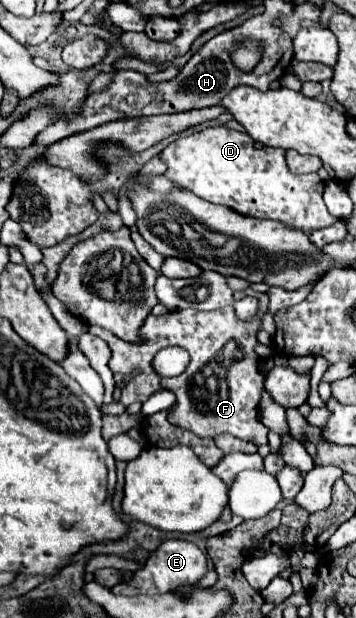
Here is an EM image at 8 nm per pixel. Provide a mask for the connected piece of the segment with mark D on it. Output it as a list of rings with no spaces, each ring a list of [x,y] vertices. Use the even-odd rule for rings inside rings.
[[[224,125],[206,127],[170,143],[164,151],[160,151],[160,159],[168,165],[164,173],[166,179],[206,201],[222,203],[242,215],[274,219],[306,235],[338,221],[330,215],[322,201],[324,181],[318,173],[290,173],[286,151],[272,147],[256,149],[254,141],[242,131],[230,131]]]

